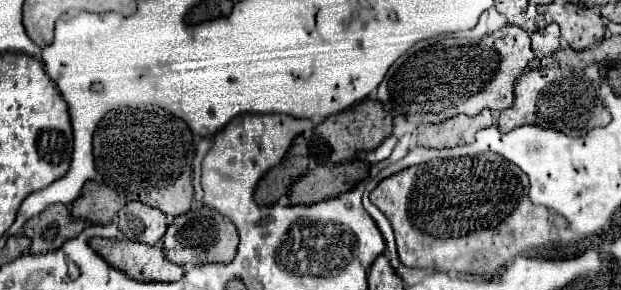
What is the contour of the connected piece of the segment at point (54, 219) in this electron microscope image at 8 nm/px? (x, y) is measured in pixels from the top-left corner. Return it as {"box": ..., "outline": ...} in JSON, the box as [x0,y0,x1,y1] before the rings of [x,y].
{"box":[24,204,86,254],"outline":[[[52,204],[24,224],[24,236],[32,240],[32,254],[46,254],[60,248],[66,240],[76,238],[84,226],[86,222],[72,218],[64,204]]]}

